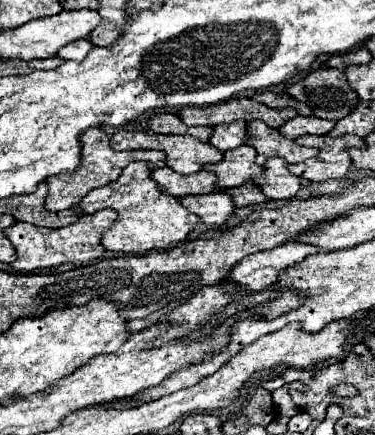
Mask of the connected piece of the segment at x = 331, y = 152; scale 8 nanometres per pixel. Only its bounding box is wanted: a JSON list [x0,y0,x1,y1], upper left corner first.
[288,135,354,183]

